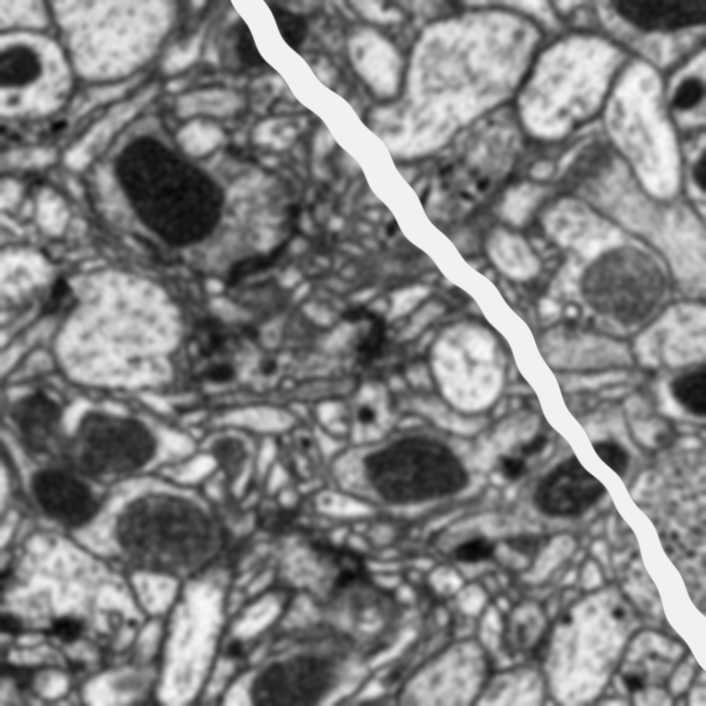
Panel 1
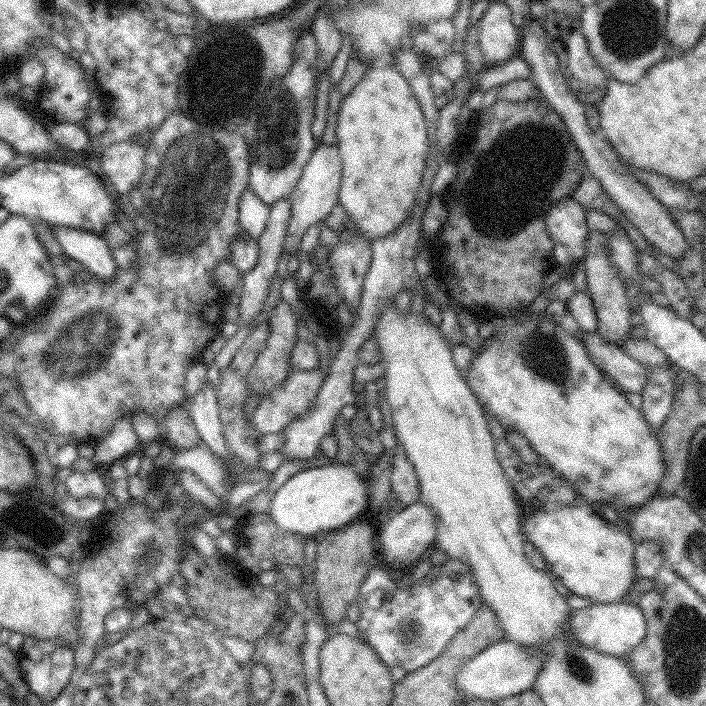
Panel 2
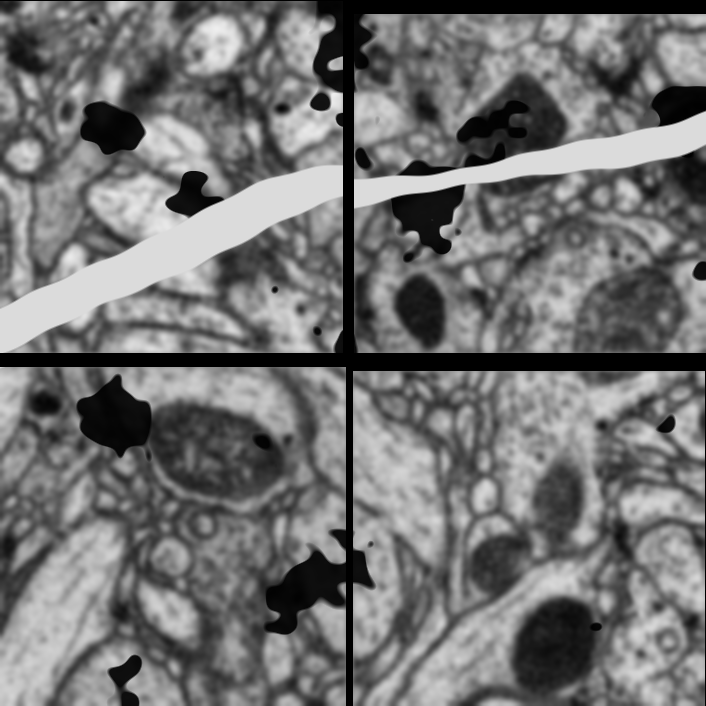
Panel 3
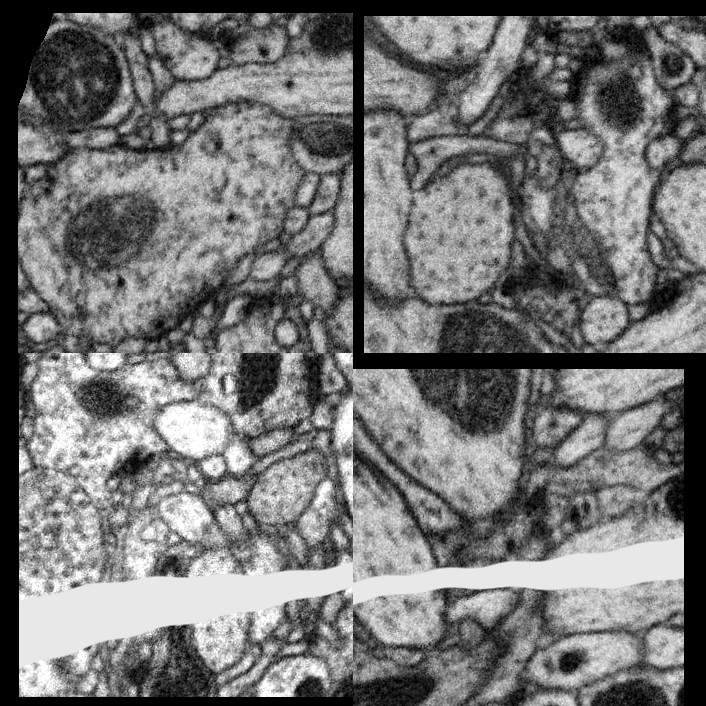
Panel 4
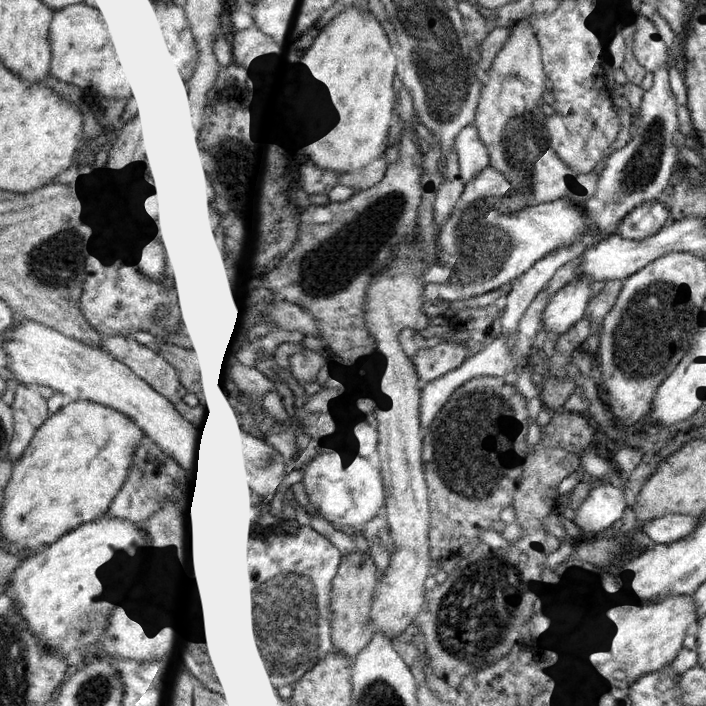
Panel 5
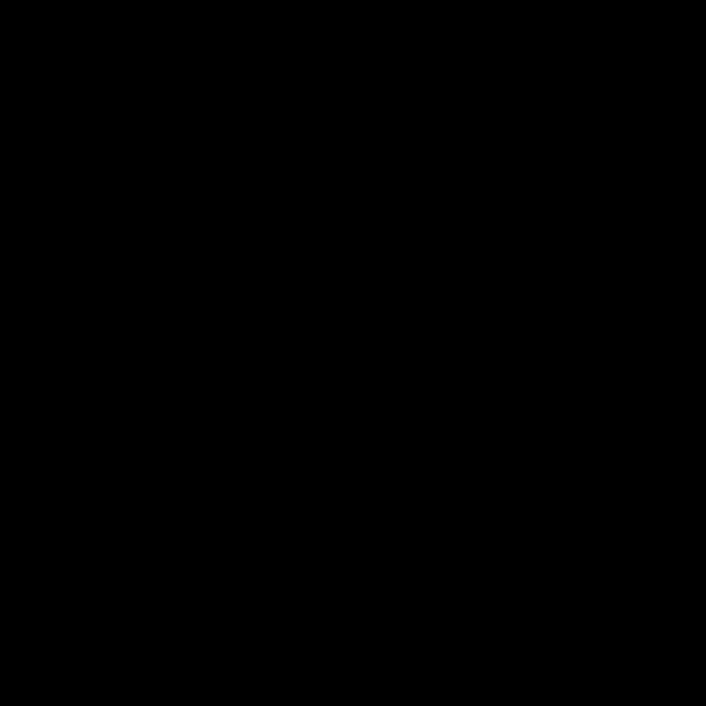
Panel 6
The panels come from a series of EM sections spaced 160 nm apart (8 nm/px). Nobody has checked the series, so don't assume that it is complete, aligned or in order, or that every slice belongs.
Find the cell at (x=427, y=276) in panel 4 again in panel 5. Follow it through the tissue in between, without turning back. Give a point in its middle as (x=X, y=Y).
(x=344, y=99)

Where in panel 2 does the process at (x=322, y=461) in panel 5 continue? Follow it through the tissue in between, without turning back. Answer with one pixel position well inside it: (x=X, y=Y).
(x=325, y=498)

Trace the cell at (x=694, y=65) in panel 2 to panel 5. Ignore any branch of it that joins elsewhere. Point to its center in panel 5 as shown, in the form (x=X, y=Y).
(x=18, y=137)

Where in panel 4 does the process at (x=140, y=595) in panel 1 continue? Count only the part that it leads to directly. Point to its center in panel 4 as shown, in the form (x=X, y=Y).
(x=190, y=56)

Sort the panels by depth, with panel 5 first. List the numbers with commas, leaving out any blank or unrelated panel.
5, 1, 2, 3, 4

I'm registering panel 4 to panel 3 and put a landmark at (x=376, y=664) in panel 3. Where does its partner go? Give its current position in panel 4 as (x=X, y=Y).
(x=492, y=140)

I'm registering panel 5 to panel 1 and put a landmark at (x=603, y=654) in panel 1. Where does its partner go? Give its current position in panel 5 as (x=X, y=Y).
(x=664, y=635)

